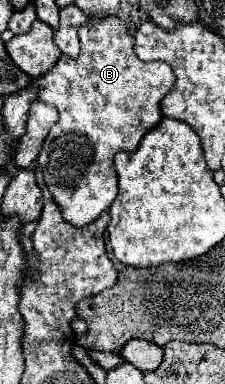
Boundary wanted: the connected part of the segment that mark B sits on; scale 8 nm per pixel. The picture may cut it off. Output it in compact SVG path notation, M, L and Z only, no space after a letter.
M116 16L102 20L90 20L78 28L80 38L80 56L60 56L54 68L44 74L40 80L34 80L38 86L38 98L46 104L52 104L60 112L60 120L52 126L44 148L38 156L38 164L44 172L44 180L60 204L64 220L76 226L84 226L108 210L114 198L118 196L118 178L114 170L116 152L134 152L142 136L152 130L160 120L160 102L176 86L176 74L166 62L142 62L134 52L134 38L128 36L128 26L124 26Z

